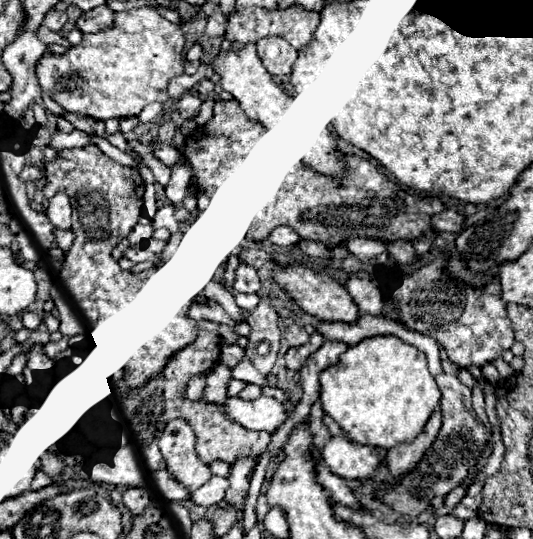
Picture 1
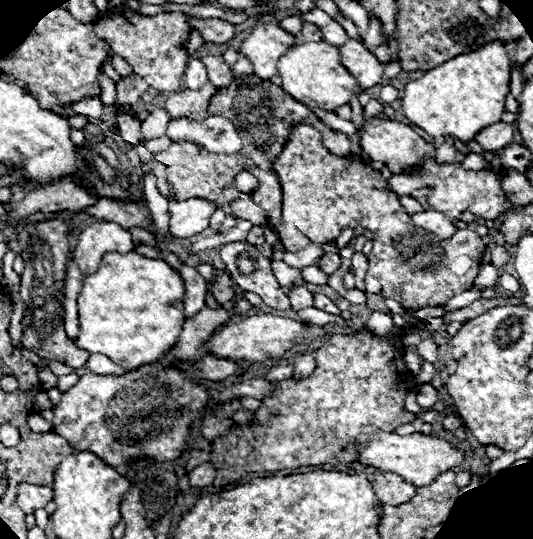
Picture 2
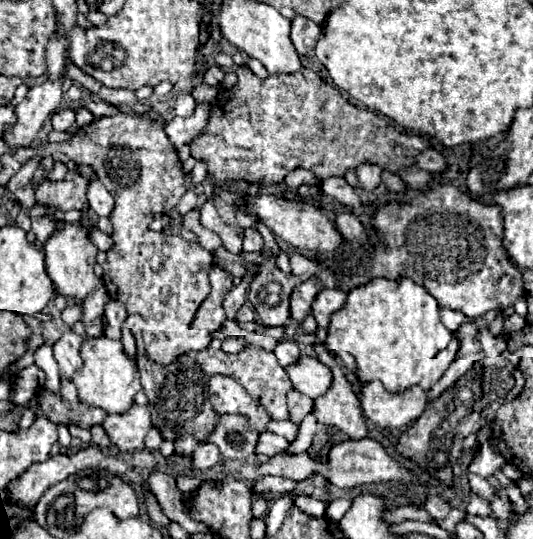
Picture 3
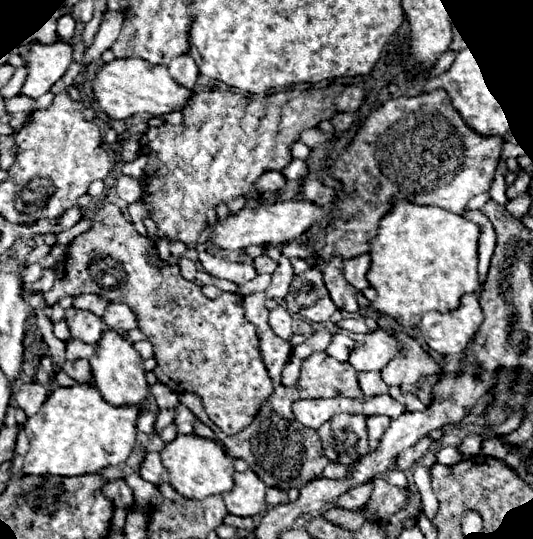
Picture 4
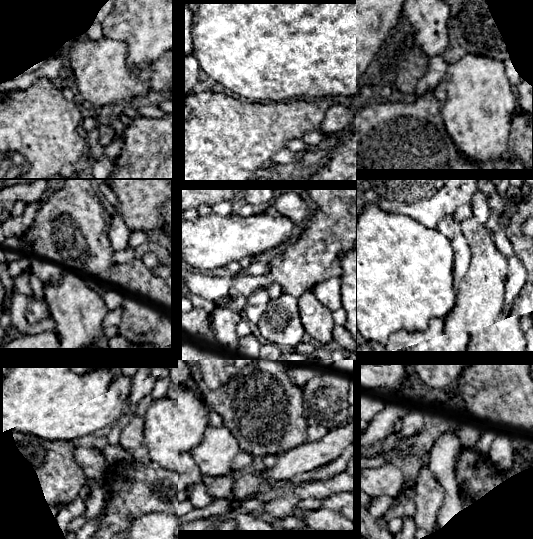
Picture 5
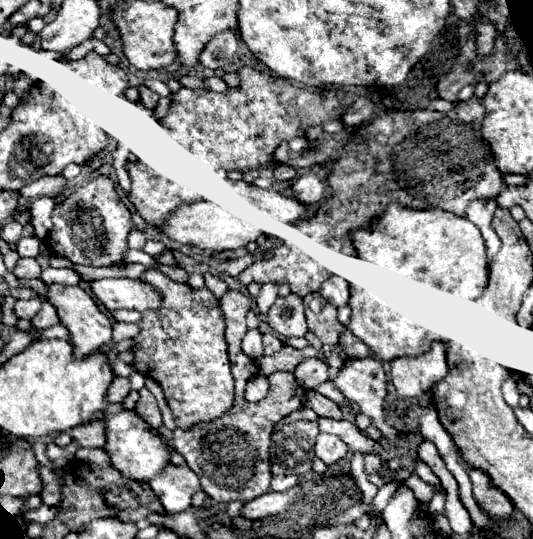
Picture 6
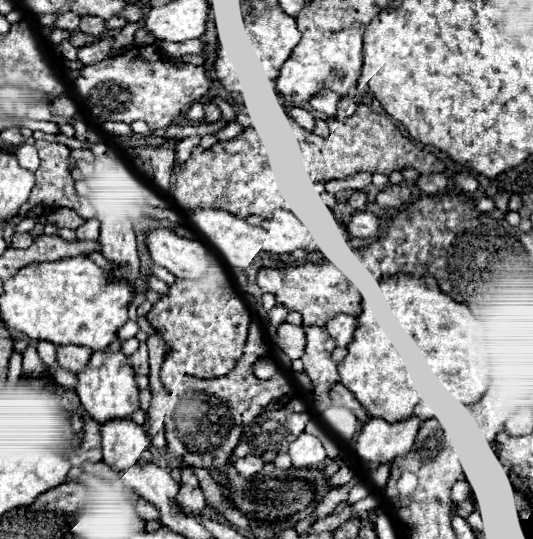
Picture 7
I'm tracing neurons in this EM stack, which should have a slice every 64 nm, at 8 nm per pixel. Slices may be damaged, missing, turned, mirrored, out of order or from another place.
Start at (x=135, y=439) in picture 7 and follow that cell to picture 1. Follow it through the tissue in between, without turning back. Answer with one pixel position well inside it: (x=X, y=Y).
(x=128, y=466)

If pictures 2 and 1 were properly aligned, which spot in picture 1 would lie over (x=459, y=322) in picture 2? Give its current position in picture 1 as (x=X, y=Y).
(x=105, y=123)

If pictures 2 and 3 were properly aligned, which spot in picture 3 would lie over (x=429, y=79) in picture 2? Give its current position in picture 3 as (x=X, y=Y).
(x=7, y=302)

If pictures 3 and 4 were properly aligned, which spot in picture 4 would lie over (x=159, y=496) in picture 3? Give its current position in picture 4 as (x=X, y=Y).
(x=316, y=534)

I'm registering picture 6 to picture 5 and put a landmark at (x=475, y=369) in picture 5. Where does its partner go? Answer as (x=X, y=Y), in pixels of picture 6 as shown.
(x=450, y=383)

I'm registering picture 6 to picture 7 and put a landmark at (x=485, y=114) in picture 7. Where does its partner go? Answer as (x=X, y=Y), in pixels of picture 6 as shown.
(x=365, y=35)

